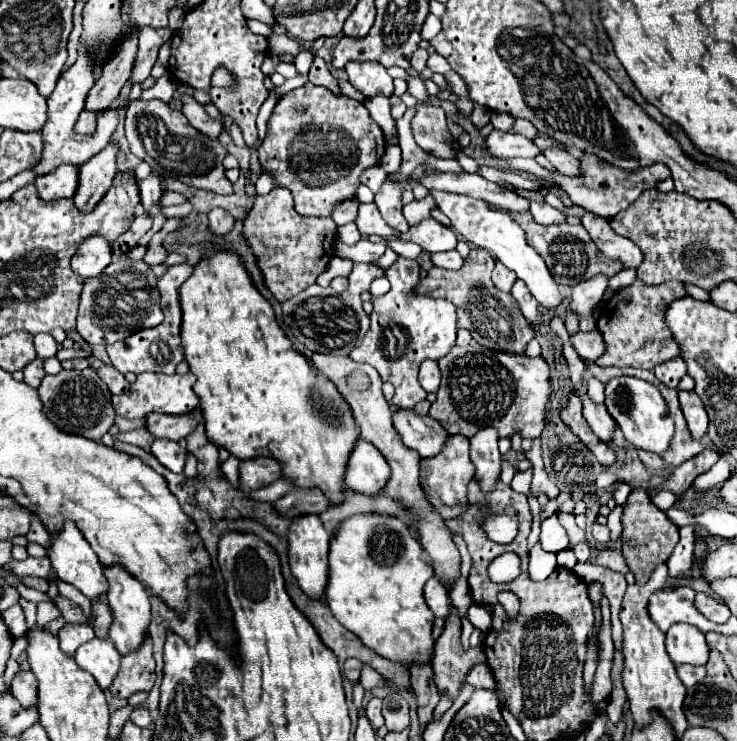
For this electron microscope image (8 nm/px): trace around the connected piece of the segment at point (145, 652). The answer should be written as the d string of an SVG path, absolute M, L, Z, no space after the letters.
M146 638L138 652L122 658L120 670L110 684L114 698L130 698L136 692L150 692L154 686L154 658L152 658L152 640Z

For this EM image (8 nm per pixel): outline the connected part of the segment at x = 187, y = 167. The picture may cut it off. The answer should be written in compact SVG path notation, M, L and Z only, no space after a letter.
M134 100L126 108L126 138L130 142L130 152L134 152L140 160L152 166L152 172L160 176L172 176L188 186L210 190L216 194L232 194L232 184L224 176L222 160L228 150L220 144L218 138L204 136L196 128L190 126L182 112L170 110L168 104L160 100Z

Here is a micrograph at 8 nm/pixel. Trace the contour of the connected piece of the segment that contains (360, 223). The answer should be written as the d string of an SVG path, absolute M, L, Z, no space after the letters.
M360 204L360 212L356 218L356 226L360 230L360 234L370 236L370 234L378 234L384 238L394 238L396 234L392 232L392 228L382 220L376 204Z

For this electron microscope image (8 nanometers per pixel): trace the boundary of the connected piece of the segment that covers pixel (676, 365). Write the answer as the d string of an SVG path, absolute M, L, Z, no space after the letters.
M682 358L678 360L668 360L666 364L660 364L658 368L654 368L654 376L664 382L668 388L678 388L680 378L686 374L686 364Z

